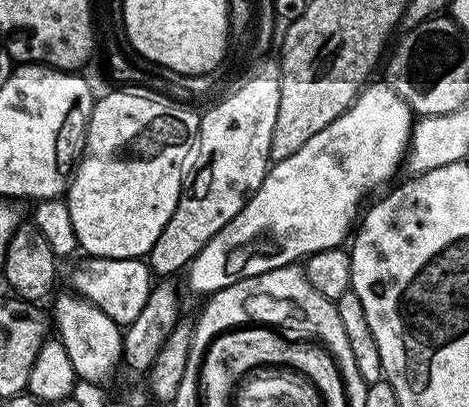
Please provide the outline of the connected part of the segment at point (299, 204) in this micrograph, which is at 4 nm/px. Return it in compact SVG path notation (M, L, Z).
M389 84L371 85L364 85L355 95L355 101L341 116L321 128L321 132L317 132L308 142L301 144L291 156L285 156L268 169L261 188L257 188L241 212L237 212L237 216L233 216L233 220L229 220L229 224L225 224L225 228L221 228L221 232L217 232L217 236L213 236L213 240L201 248L201 252L197 252L187 267L187 286L193 293L213 295L221 288L229 288L229 284L237 284L249 276L261 276L270 270L290 266L322 250L342 247L348 241L357 222L355 212L359 208L359 201L370 190L387 181L399 166L401 168L404 165L411 141L411 107L405 104L405 100L401 100L401 96L397 96L397 92L393 92Z

